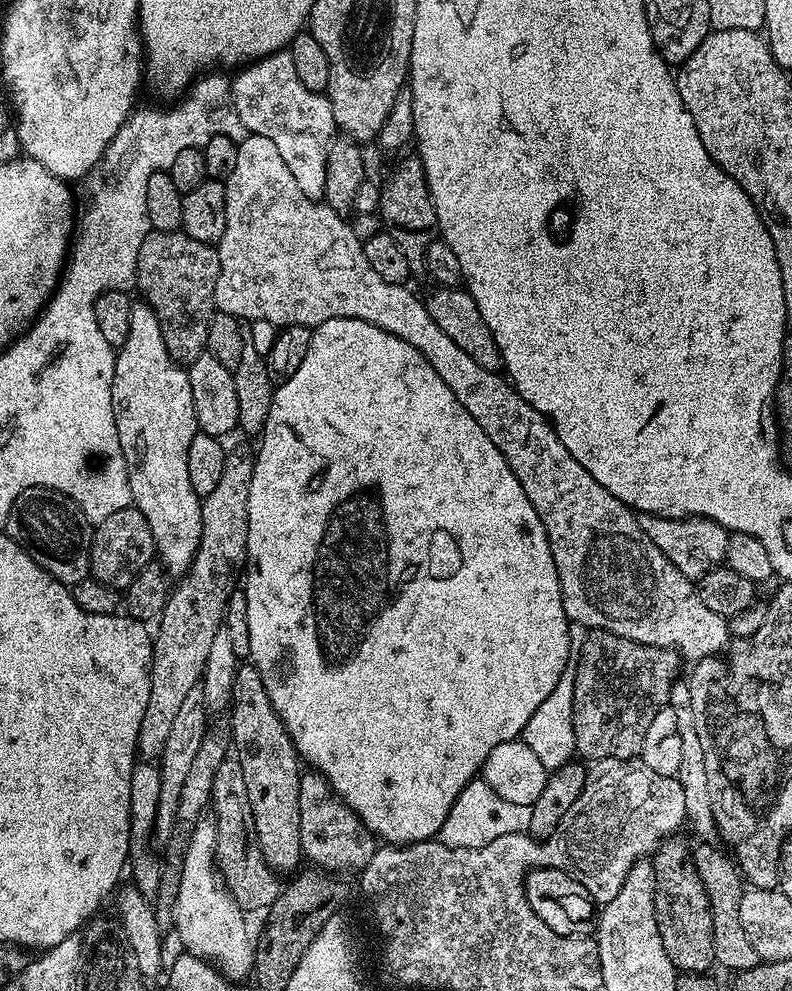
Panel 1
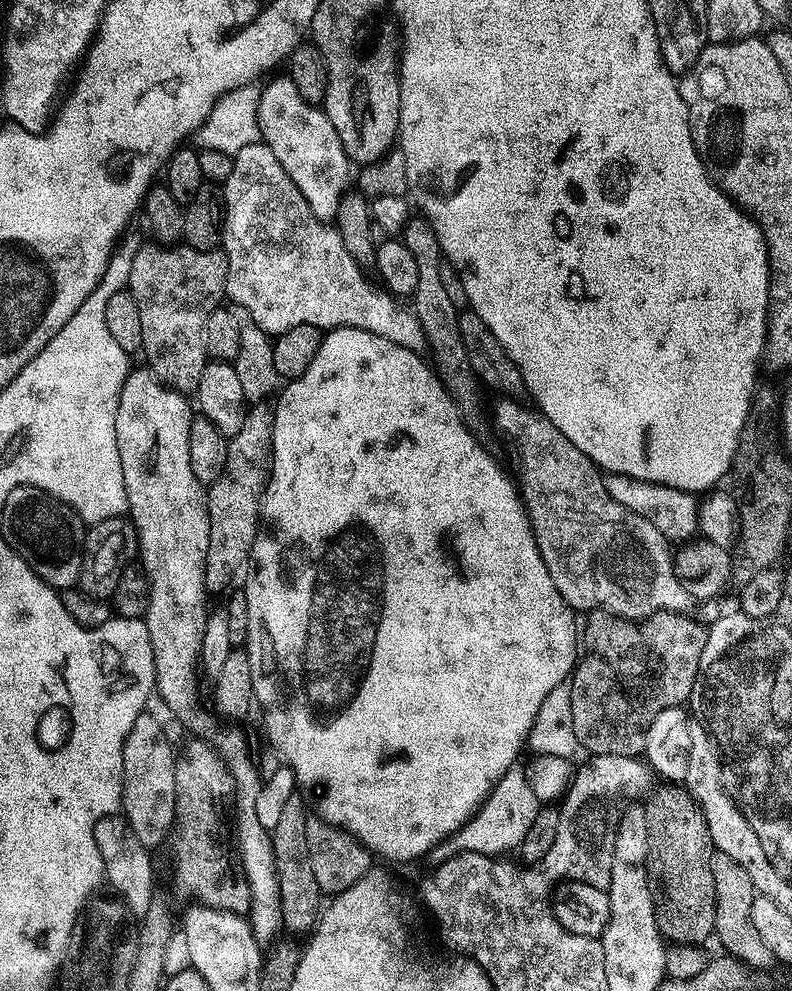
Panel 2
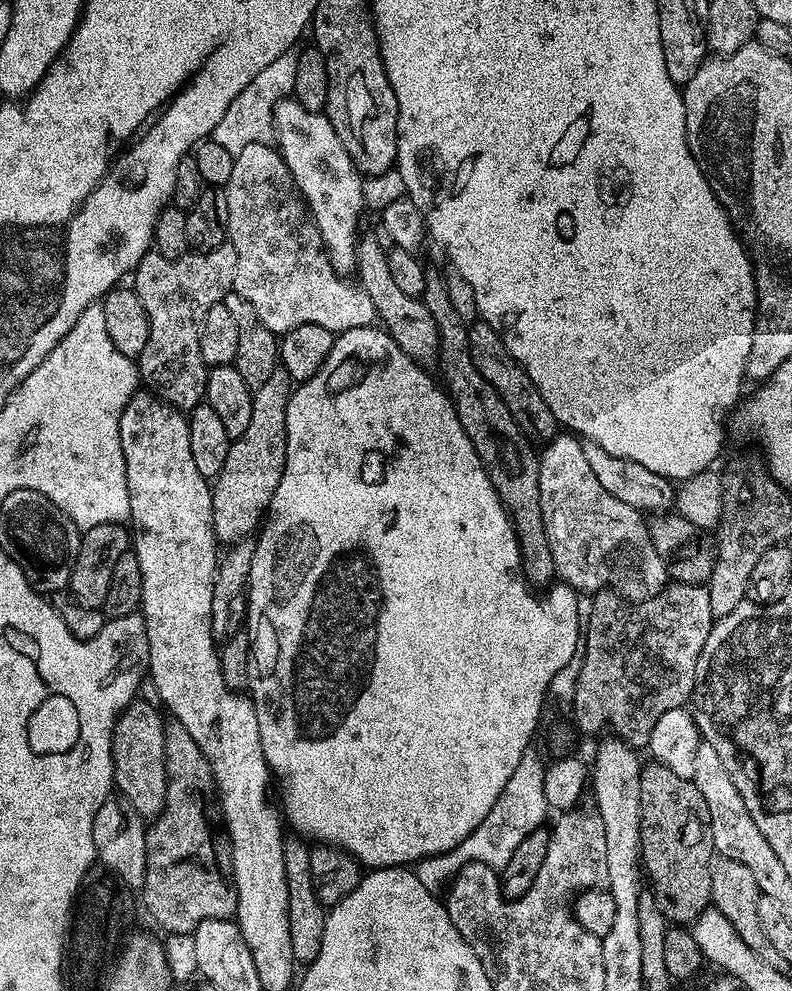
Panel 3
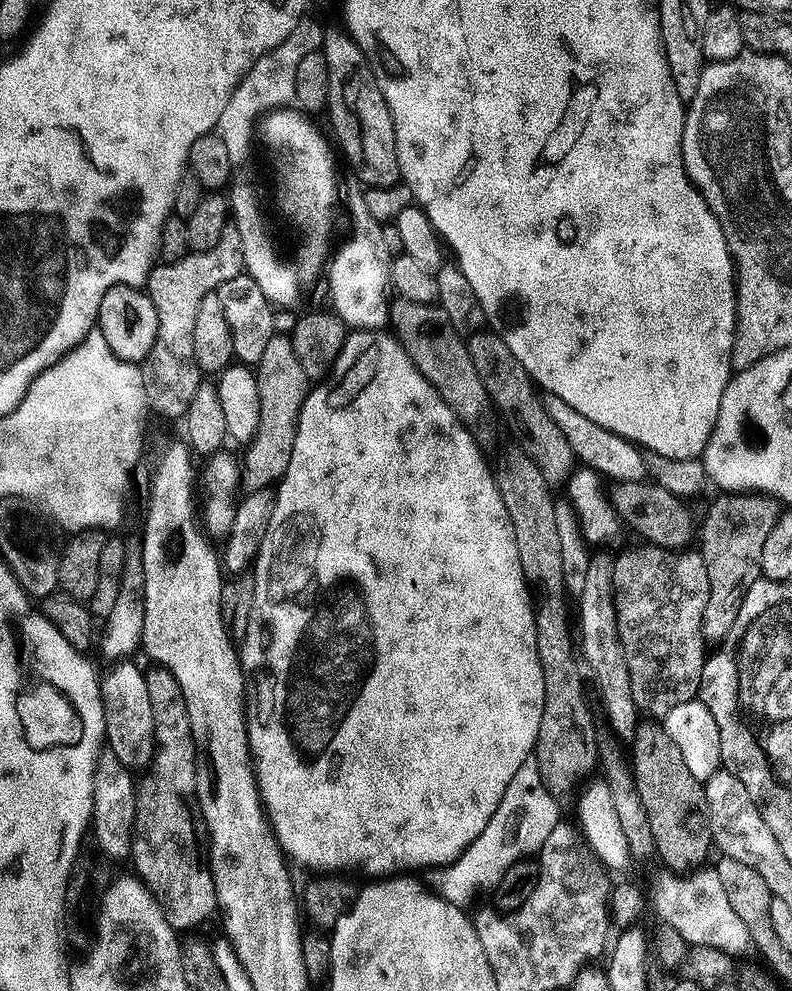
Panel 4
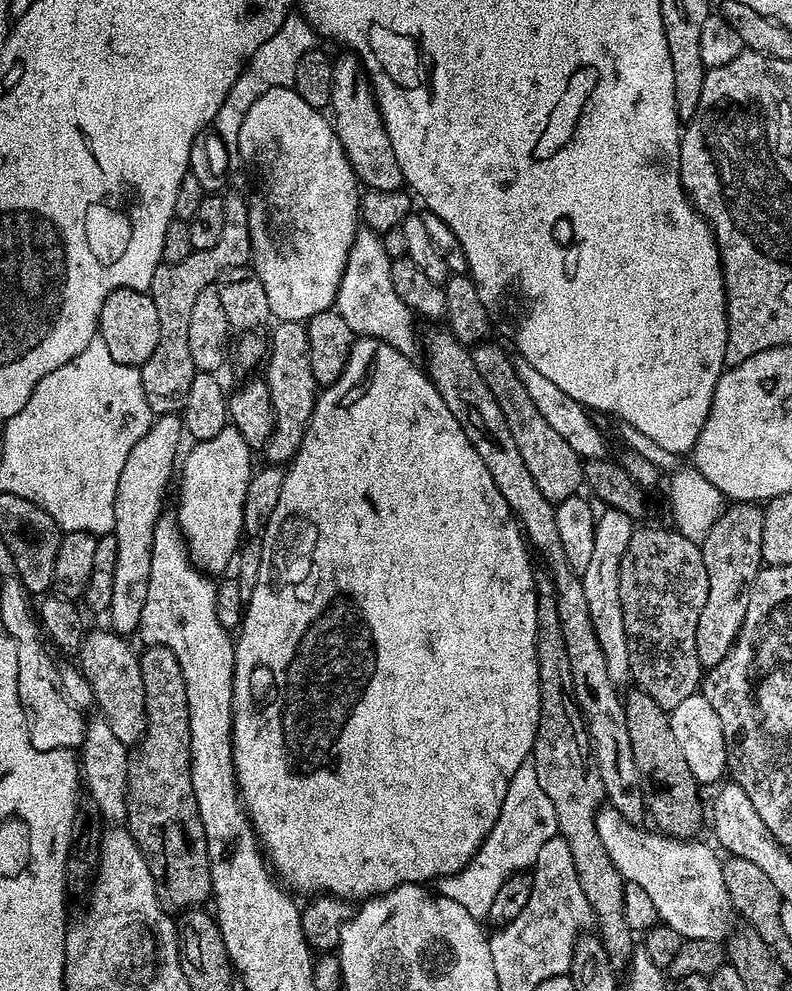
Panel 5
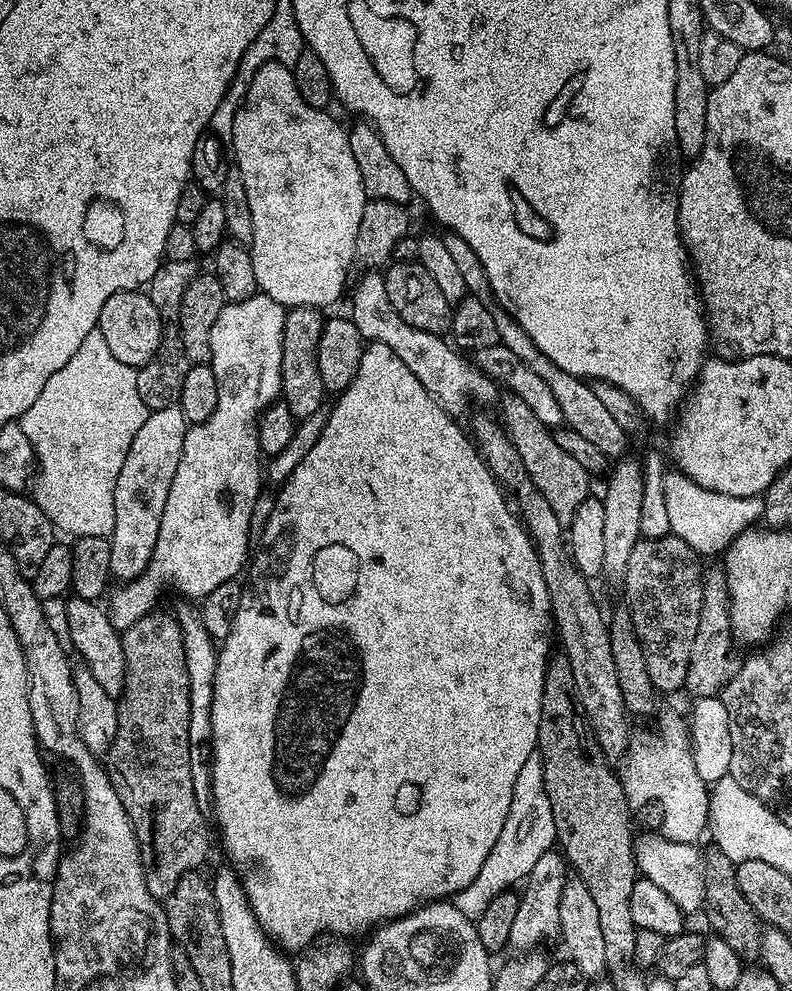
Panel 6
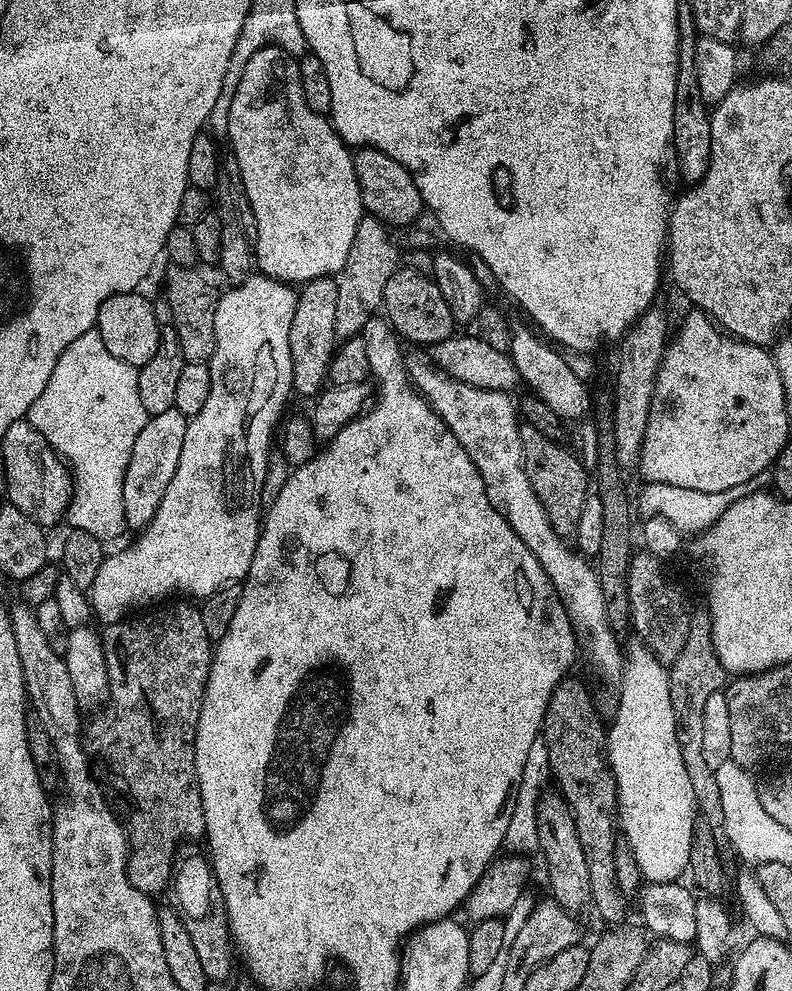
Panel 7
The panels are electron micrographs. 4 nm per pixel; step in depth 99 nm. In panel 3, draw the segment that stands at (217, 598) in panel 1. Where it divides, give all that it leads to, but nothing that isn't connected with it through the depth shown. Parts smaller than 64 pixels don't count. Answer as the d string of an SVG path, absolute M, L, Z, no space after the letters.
M280 366L276 367L274 374L270 374L270 378L266 378L266 382L262 382L262 386L258 386L253 391L250 426L246 426L246 434L233 440L226 454L226 466L222 466L222 470L214 477L214 483L211 485L212 529L221 545L233 546L251 537L257 531L258 521L268 511L268 504L274 498L274 490L278 490L278 482L282 478L282 470L286 462L286 434L288 433L286 406L290 402L293 391L294 381Z

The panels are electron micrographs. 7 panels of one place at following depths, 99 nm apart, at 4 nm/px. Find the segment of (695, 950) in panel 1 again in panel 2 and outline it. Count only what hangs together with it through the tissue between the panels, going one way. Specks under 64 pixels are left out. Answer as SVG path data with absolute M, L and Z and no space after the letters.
M666 786L648 806L642 819L647 826L647 881L654 902L655 922L661 936L672 944L702 946L713 937L716 912L716 890L711 870L712 839L706 820L692 795L680 786Z

